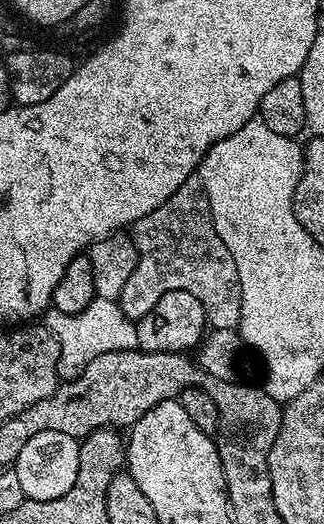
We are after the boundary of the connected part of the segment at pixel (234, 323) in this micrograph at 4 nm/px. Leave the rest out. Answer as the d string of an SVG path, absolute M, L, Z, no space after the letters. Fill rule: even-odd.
M198 175L185 178L185 182L181 182L181 186L177 186L174 194L165 202L161 202L161 206L157 206L157 210L153 210L153 214L145 214L145 218L141 218L133 226L133 239L135 248L139 251L139 261L129 282L125 282L125 290L121 290L118 304L128 319L134 322L145 318L145 314L149 314L149 310L153 310L153 306L157 306L157 302L161 302L161 298L165 294L169 294L169 290L189 290L189 294L193 294L193 298L197 298L197 302L201 302L201 306L205 306L207 322L212 329L229 330L239 327L241 286L235 288L235 282L238 280L237 266L231 268L233 254L227 256L227 260L219 260L219 256L207 256L207 252L203 252L203 232L211 232L215 223L211 212L199 212L199 208L203 208L203 204L199 204L199 200L203 200L206 194L204 189L199 192L203 183L195 184L197 179L199 179ZM183 188L195 188L195 192L199 192L199 196L195 196L195 192L183 192ZM195 212L199 212L199 216L203 216L203 220L195 220L195 224L199 224L199 228L191 228L191 216L195 216Z

